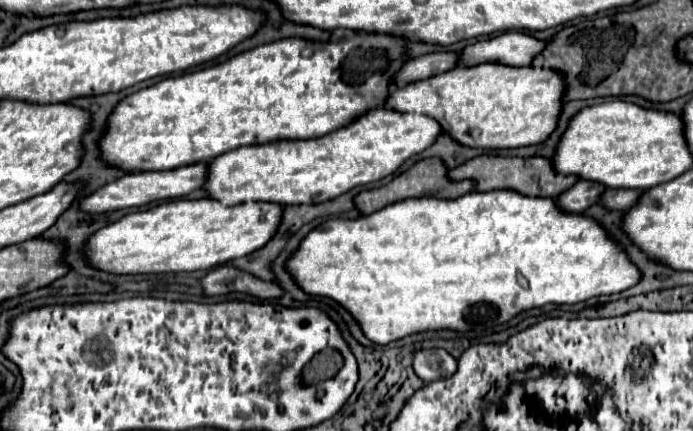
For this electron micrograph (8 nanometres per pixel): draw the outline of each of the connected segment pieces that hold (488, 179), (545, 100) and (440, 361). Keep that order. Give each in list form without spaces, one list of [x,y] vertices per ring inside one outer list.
[[[480,155],[470,161],[466,161],[460,167],[450,169],[446,173],[452,181],[464,181],[472,179],[476,181],[474,191],[496,191],[496,189],[512,189],[518,193],[526,193],[526,197],[558,197],[562,191],[570,189],[578,177],[558,177],[554,173],[554,167],[548,159],[544,157],[530,157],[530,159],[520,159],[520,157],[492,157],[492,155]]]
[[[482,63],[474,67],[454,67],[430,79],[416,81],[404,87],[394,87],[388,93],[384,105],[402,113],[422,113],[436,119],[442,127],[442,133],[450,135],[460,145],[472,149],[514,149],[542,143],[556,129],[558,111],[562,105],[558,101],[558,93],[562,93],[562,81],[558,81],[556,73],[546,73],[546,69],[518,69],[506,65],[502,67],[498,63]]]
[[[428,349],[414,355],[414,371],[424,383],[448,379],[456,373],[456,367],[456,359],[444,349]]]

